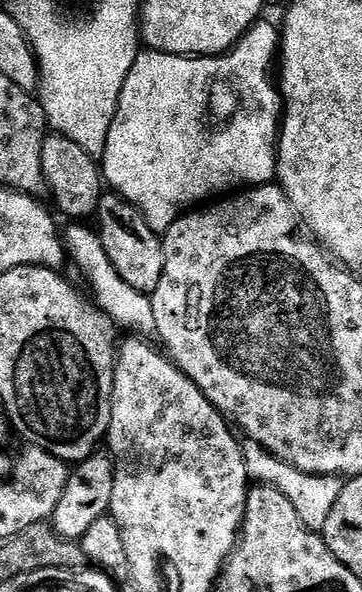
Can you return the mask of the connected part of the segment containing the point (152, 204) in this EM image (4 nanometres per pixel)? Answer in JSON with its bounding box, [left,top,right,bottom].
[101,51,284,234]

